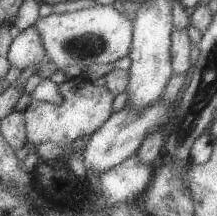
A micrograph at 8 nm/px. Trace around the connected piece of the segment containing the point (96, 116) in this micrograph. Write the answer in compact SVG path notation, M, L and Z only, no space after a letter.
M83 77L68 79L58 85L60 100L57 102L42 102L36 100L27 102L22 108L25 122L26 141L38 145L41 142L51 142L57 147L66 147L78 136L89 136L108 118L112 112L114 95L106 90L105 85L94 86L92 81Z

